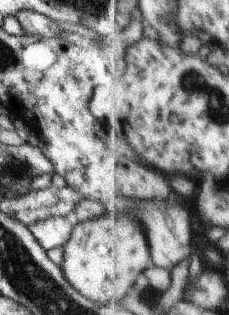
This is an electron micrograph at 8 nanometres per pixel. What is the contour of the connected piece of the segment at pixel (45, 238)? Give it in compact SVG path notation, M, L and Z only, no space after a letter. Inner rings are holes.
M50 217L34 223L30 229L36 241L39 241L45 250L51 250L66 245L73 227L66 217Z

